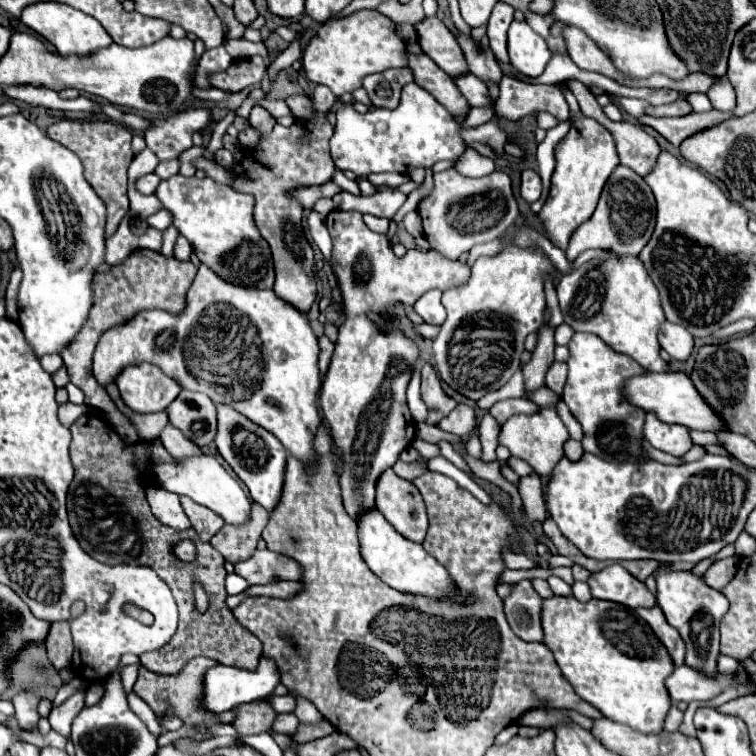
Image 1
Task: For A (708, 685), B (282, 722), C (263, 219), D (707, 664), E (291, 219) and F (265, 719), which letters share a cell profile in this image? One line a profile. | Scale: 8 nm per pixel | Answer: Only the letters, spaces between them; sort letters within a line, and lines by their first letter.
A
B
C E
D
F

